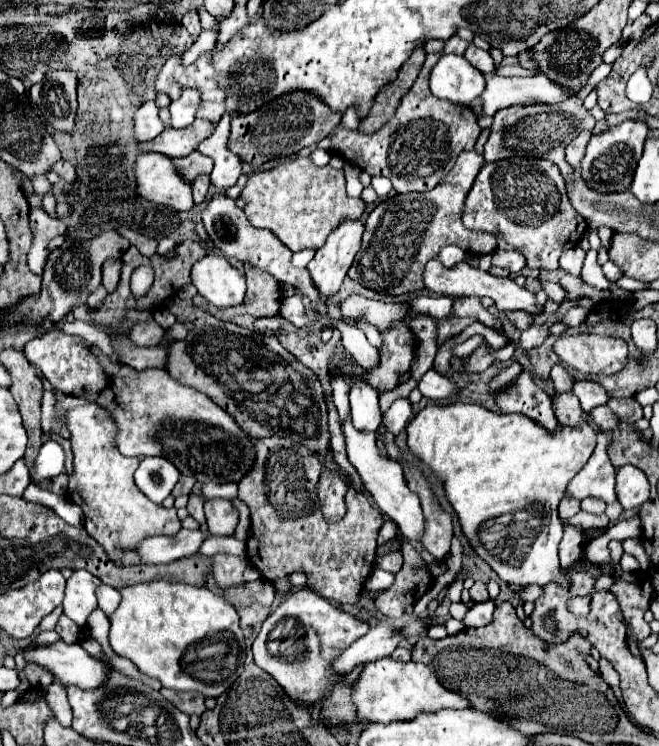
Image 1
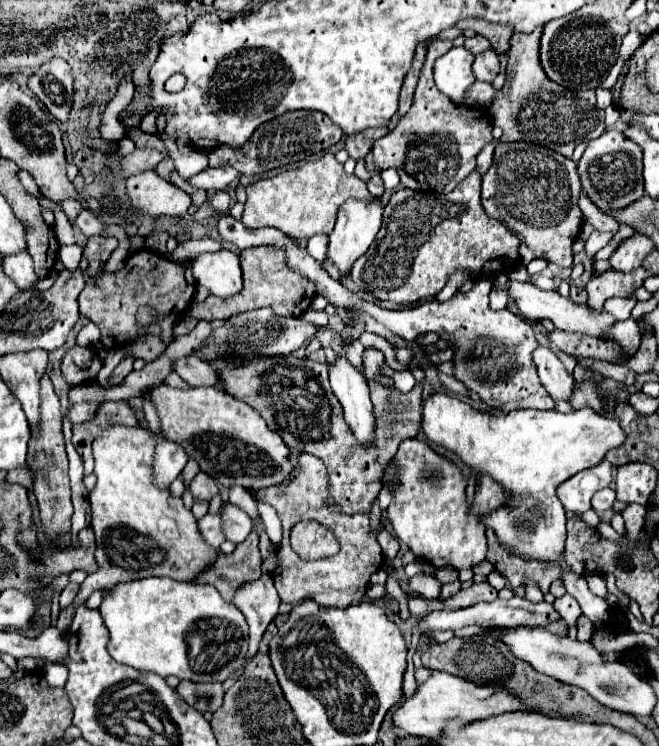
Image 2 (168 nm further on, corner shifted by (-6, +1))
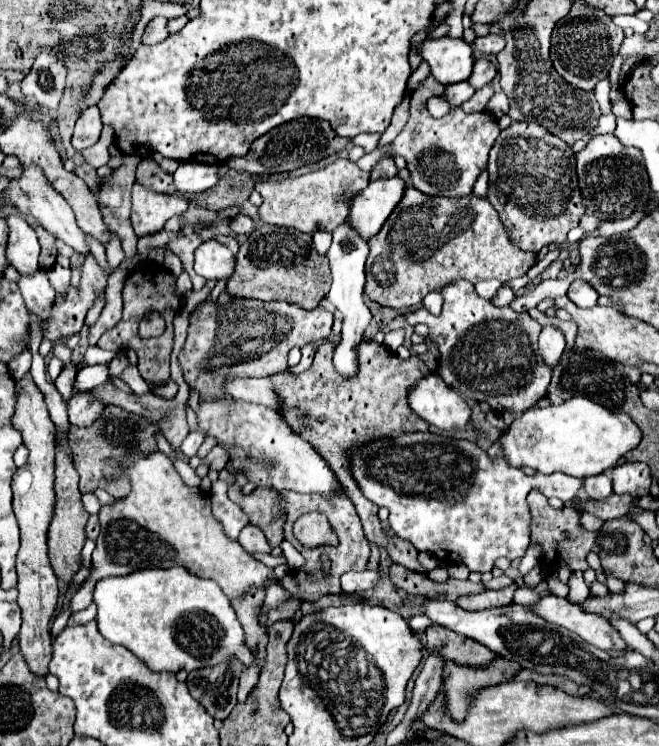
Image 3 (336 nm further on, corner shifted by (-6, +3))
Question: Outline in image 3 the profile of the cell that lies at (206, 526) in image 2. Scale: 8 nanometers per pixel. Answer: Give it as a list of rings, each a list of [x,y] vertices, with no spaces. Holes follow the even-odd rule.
[[[216,480],[212,482],[212,492],[210,492],[210,500],[212,500],[212,516],[222,524],[224,534],[230,540],[238,538],[240,528],[244,528],[248,524],[248,516],[244,516],[244,512],[240,510],[238,504],[234,504],[228,496],[226,496],[226,482],[224,480]]]

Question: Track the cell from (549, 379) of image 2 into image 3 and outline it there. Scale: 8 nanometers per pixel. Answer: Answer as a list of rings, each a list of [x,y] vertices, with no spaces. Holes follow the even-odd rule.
[[[554,326],[542,328],[540,356],[542,356],[544,364],[548,368],[556,368],[560,364],[560,360],[562,360],[562,352],[564,352],[564,334]]]

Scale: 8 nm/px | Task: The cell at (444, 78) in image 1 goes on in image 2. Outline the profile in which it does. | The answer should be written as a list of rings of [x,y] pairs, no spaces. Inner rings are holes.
[[[452,48],[434,64],[434,82],[452,102],[462,102],[464,92],[474,84],[474,56],[466,48]]]

